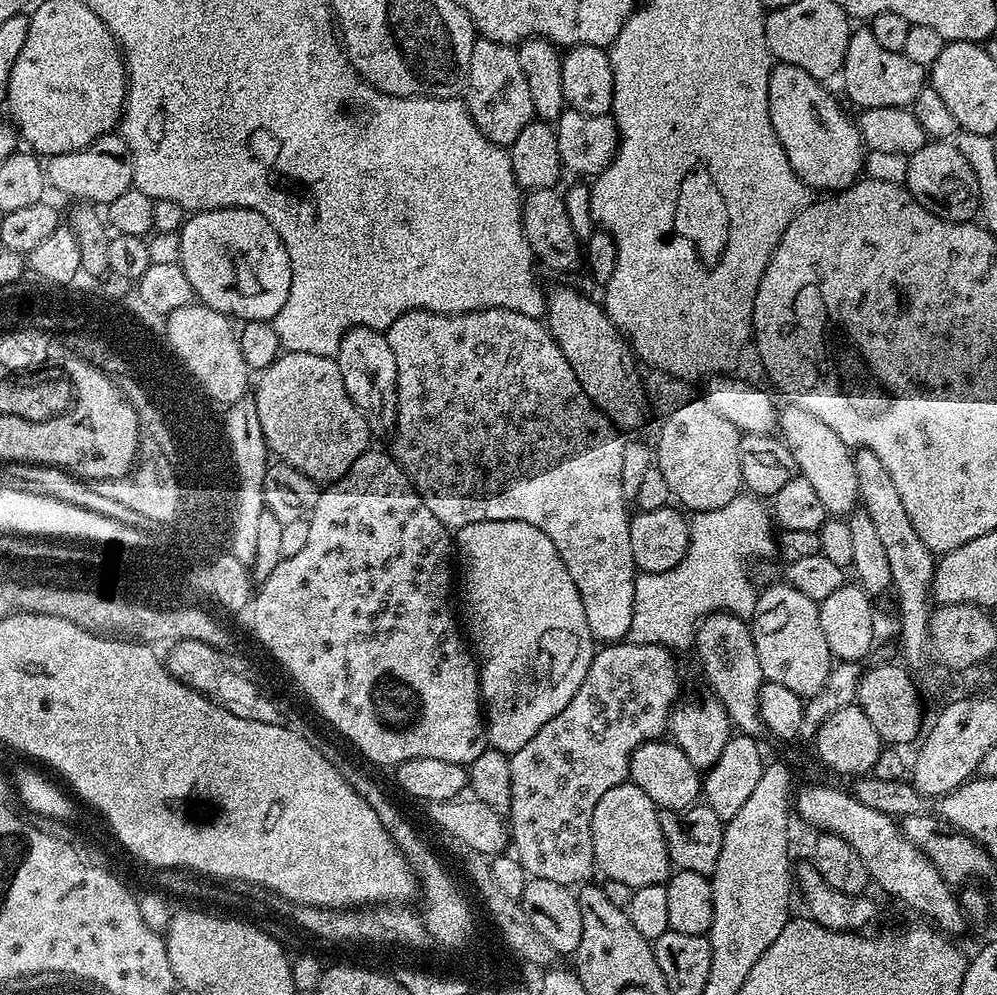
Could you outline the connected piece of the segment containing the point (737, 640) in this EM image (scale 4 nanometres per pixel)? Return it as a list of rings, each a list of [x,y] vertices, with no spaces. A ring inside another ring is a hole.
[[[714,612],[704,617],[697,627],[695,651],[702,670],[712,686],[711,695],[722,702],[726,714],[732,719],[732,727],[745,736],[759,737],[765,731],[758,710],[760,687],[766,683],[762,666],[758,666],[758,654],[749,621],[732,612]]]

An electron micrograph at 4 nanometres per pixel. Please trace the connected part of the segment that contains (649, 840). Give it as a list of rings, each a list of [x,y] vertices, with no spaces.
[[[625,782],[606,790],[602,798],[598,798],[598,806],[594,806],[594,818],[592,819],[592,845],[594,846],[594,858],[596,868],[604,871],[607,879],[614,882],[626,882],[626,886],[632,889],[642,886],[654,886],[664,884],[670,875],[670,861],[666,842],[662,838],[662,826],[660,825],[660,812],[654,801],[638,785]]]

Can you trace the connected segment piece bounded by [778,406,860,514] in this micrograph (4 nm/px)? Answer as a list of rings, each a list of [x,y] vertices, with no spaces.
[[[789,406],[789,408],[781,407],[778,412],[778,432],[782,437],[783,443],[787,444],[794,454],[794,462],[799,475],[804,476],[806,482],[810,482],[810,486],[814,486],[818,499],[822,501],[822,506],[826,506],[829,514],[851,513],[857,507],[860,498],[858,474],[854,474],[853,449],[844,444],[842,438],[838,438],[838,434],[834,434],[834,430],[830,430],[830,426],[826,426],[826,422],[814,418],[814,414],[810,414],[804,408],[795,406]]]

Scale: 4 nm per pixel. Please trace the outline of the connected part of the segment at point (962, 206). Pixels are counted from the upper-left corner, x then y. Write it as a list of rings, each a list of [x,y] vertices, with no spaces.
[[[925,142],[917,152],[907,157],[908,180],[906,187],[909,194],[930,214],[950,222],[968,222],[980,211],[978,202],[978,178],[970,170],[970,162],[958,154],[955,143]]]

